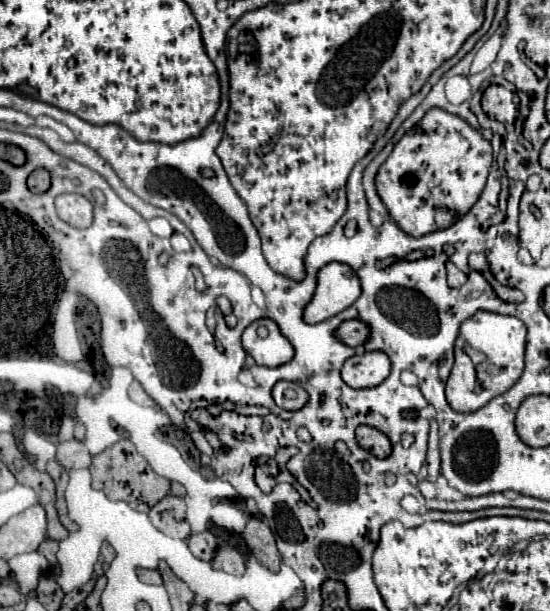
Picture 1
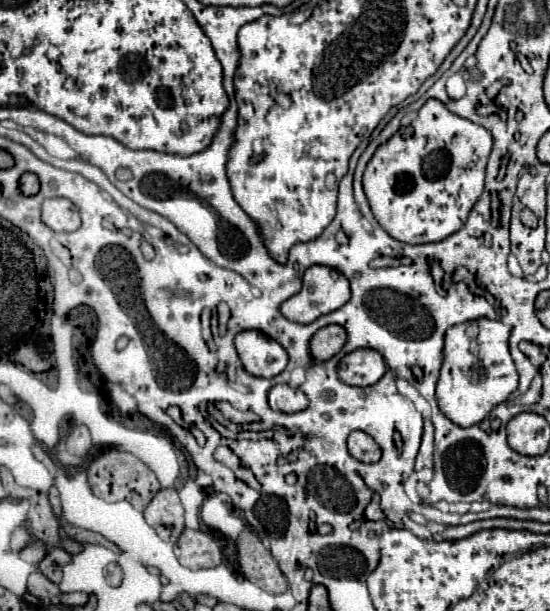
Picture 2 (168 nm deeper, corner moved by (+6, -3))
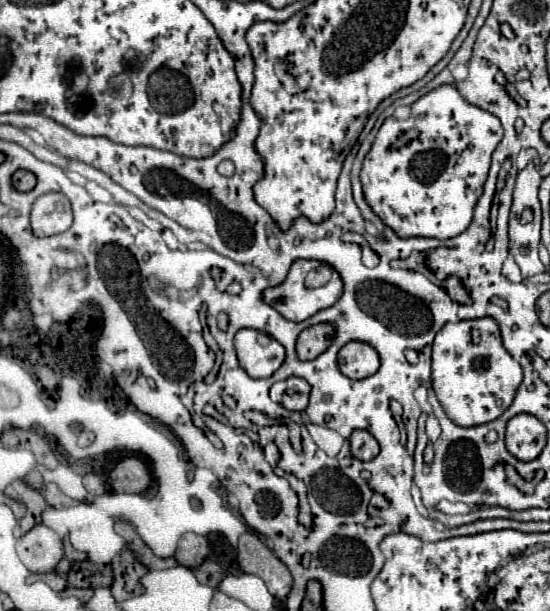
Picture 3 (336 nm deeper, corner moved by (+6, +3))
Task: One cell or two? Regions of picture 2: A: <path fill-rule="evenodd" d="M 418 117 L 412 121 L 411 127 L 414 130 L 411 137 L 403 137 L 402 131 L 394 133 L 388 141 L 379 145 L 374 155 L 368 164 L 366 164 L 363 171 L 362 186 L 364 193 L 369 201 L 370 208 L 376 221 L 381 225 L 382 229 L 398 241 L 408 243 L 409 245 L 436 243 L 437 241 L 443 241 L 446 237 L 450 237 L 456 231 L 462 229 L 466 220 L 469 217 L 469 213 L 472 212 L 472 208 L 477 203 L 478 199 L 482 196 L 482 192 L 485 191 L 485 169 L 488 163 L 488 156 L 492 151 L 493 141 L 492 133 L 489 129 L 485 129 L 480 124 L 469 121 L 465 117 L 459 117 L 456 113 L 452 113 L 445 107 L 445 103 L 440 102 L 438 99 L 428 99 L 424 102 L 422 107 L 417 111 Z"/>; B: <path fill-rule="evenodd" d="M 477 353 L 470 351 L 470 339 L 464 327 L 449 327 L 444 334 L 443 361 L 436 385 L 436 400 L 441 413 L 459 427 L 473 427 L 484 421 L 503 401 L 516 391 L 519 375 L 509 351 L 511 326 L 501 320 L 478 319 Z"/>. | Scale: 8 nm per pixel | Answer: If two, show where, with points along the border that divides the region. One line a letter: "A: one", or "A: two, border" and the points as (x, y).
A: one
B: one

